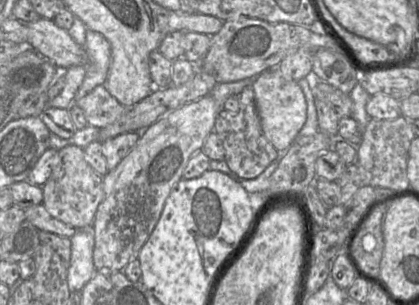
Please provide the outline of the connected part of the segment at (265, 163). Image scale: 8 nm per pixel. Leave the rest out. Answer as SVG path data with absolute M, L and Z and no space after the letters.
M252 86L244 88L239 96L239 111L231 113L226 109L220 110L214 125L214 132L222 140L225 149L224 160L230 170L242 179L254 179L278 158L279 151L267 140L263 133Z

